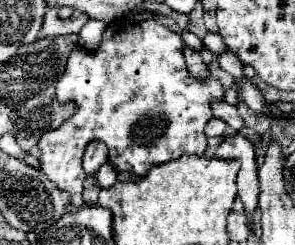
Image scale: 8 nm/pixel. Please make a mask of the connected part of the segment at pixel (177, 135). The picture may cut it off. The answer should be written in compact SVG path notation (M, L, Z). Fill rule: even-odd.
M117 19L107 25L103 33L103 41L99 49L87 51L83 47L75 47L69 55L67 69L63 77L57 81L57 99L67 103L75 103L75 113L67 119L61 127L47 131L37 147L39 147L39 165L41 171L61 189L71 195L75 207L83 203L83 181L85 171L81 167L81 157L85 145L93 139L107 141L109 147L109 163L117 171L129 171L143 177L153 165L161 165L181 155L203 155L205 145L205 125L213 117L211 105L225 99L225 87L213 75L207 79L197 79L189 75L187 63L183 59L183 41L181 35L171 31L169 27L149 19L149 21L131 21L131 19Z

